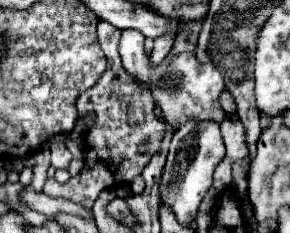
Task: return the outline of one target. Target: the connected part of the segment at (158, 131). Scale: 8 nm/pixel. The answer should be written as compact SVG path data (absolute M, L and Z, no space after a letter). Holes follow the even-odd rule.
M98 21L98 43L106 53L108 65L100 81L92 89L84 91L76 101L78 117L90 111L98 115L98 121L86 133L84 169L76 177L70 177L70 181L64 185L56 183L56 179L48 179L44 185L44 193L48 197L62 197L80 203L86 209L92 207L100 191L108 187L118 187L122 183L130 183L134 177L138 177L142 169L148 165L152 151L160 151L160 141L166 133L166 127L154 117L154 99L148 87L136 85L136 81L128 77L128 71L122 69L122 61L118 55L118 41L120 41L120 29L108 25L108 21ZM142 145L146 147L144 153L138 151Z

